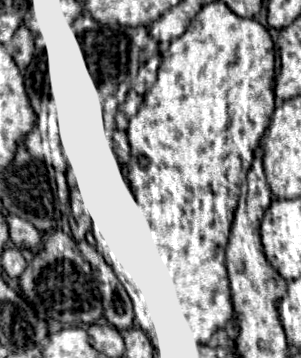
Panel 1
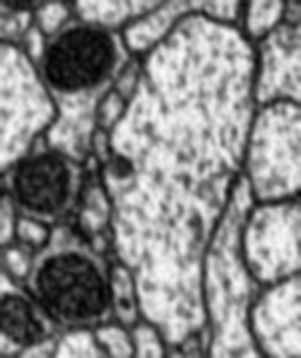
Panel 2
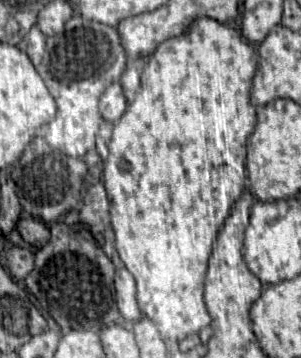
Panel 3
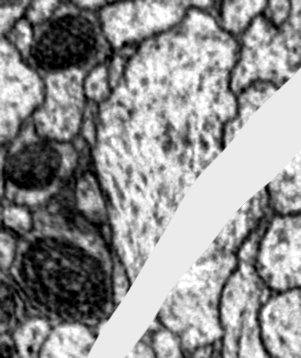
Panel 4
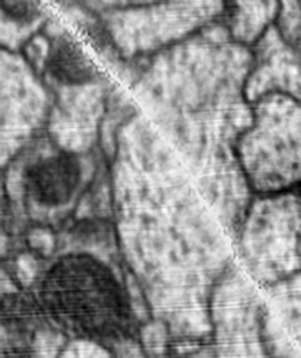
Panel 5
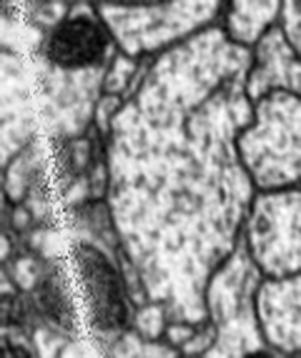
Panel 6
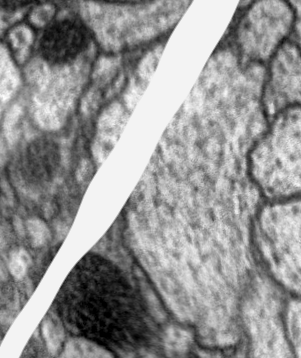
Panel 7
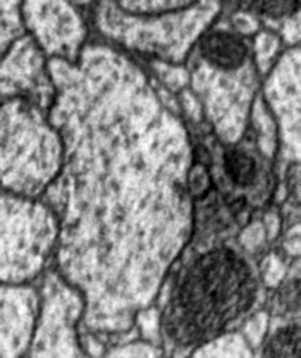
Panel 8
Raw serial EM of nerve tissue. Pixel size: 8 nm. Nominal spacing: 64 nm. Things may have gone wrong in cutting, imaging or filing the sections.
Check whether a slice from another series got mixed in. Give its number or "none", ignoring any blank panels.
none

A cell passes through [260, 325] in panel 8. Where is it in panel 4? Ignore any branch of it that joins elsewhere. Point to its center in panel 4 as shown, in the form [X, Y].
[29, 337]

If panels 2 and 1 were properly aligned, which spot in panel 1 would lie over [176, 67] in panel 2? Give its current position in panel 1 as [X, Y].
[199, 61]

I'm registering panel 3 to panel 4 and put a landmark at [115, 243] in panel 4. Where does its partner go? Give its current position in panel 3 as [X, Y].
[118, 245]

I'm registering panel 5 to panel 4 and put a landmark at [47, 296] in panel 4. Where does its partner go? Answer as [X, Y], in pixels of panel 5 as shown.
[64, 312]

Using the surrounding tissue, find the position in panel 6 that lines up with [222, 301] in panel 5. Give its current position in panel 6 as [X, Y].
[217, 288]

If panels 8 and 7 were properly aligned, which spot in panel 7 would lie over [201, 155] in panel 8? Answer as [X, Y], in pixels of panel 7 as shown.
[81, 145]

